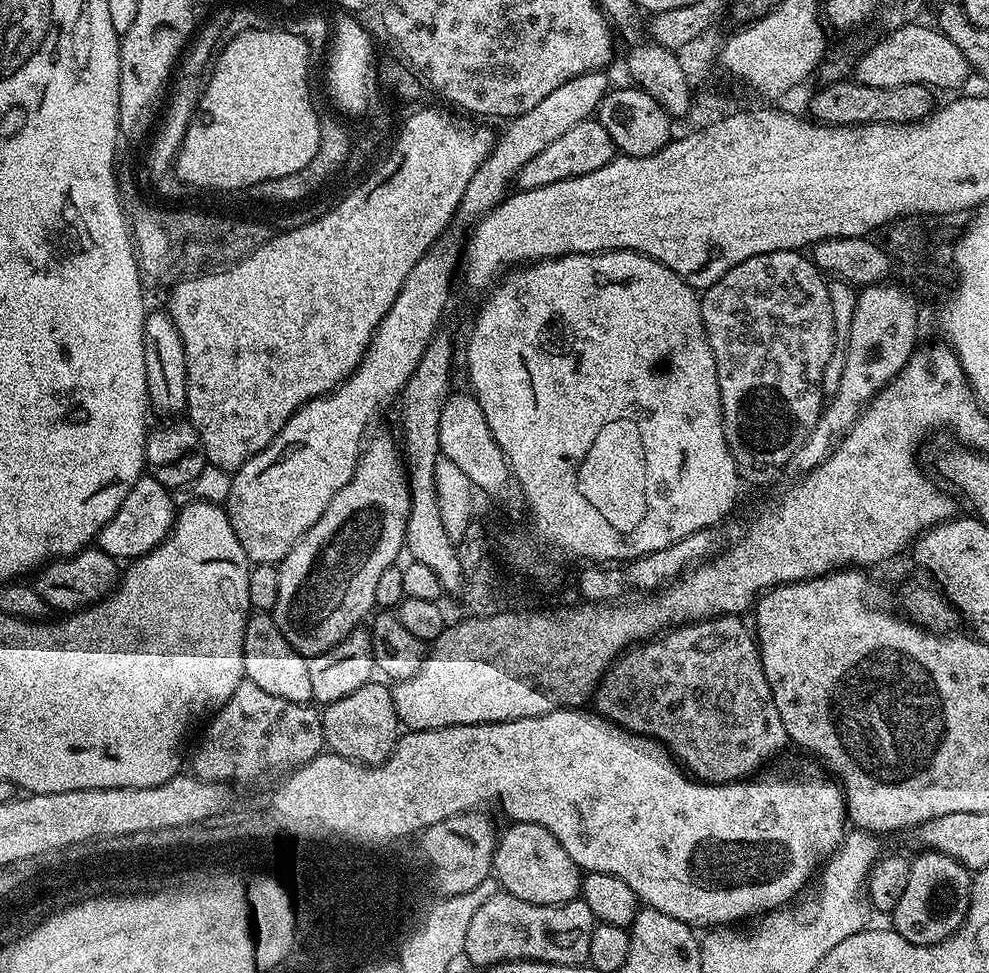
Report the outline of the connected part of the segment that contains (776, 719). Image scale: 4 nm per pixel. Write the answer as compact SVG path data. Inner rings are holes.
M739 615L712 616L708 620L693 620L691 624L673 626L650 640L633 644L628 651L623 652L616 661L606 670L600 680L594 697L594 708L599 715L624 728L627 732L637 732L639 736L649 736L658 740L677 761L695 779L706 784L730 784L733 780L747 780L755 777L767 760L772 760L784 747L789 747L790 741L786 734L786 726L782 726L782 717L778 714L778 706L774 706L774 694L770 694L770 682L766 682L766 674L762 670L760 650L754 639L753 633L743 624Z

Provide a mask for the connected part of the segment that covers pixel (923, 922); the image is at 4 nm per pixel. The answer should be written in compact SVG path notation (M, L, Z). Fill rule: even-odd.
M924 850L911 857L910 878L906 882L906 891L902 898L898 898L898 906L890 913L891 927L906 942L914 942L918 946L925 944L937 944L948 936L953 936L964 924L964 915L968 912L968 903L972 893L973 873L962 862L958 862L953 856L935 850Z

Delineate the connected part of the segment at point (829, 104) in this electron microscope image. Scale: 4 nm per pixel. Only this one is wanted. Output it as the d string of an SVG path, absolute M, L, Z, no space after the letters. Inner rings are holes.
M849 78L841 84L825 84L812 96L808 104L807 115L813 121L822 124L915 124L932 115L933 89L927 84L907 84L906 86L866 86L856 83L855 79Z

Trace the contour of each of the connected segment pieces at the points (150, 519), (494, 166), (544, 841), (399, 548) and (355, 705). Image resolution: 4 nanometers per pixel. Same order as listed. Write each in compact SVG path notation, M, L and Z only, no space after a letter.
M147 474L126 494L126 502L118 506L114 518L102 526L98 537L98 547L106 554L116 557L120 562L139 560L153 552L172 532L172 526L178 515L178 504L172 501L173 493Z
M601 70L572 78L570 82L558 86L558 90L546 94L546 98L542 98L542 102L538 102L531 110L526 110L526 114L511 117L505 123L508 125L505 126L504 133L501 131L497 135L495 146L482 162L482 166L474 170L474 178L470 178L470 182L467 183L466 192L462 194L462 200L455 213L458 220L460 218L462 223L468 224L467 226L475 225L480 217L485 216L491 208L497 208L505 196L509 195L516 175L520 173L522 166L526 166L526 162L530 162L530 158L546 150L550 142L562 138L562 134L578 126L578 122L593 119L597 115L601 100L610 90L608 74L607 71Z
M512 822L507 825L509 828L499 833L496 841L496 853L492 859L492 872L495 880L503 891L508 892L511 896L522 898L526 902L535 904L565 904L571 900L577 899L580 894L580 881L582 879L582 869L562 850L562 842L537 824L521 824Z
M376 436L371 440L372 437L363 445L360 461L356 463L350 482L346 482L346 486L330 498L330 506L322 510L322 518L310 526L308 533L278 565L278 602L272 607L270 615L278 630L282 630L286 642L309 658L330 650L369 619L376 608L374 589L378 577L399 561L396 559L406 548L404 535L412 499L402 452L397 441L388 436Z
M369 682L358 686L354 694L346 694L346 698L340 698L338 702L327 705L322 712L322 730L324 731L324 742L329 753L341 756L355 764L367 764L375 766L385 764L390 754L396 748L396 742L402 735L402 725L398 714L394 710L394 698L392 688L387 683L376 684Z

